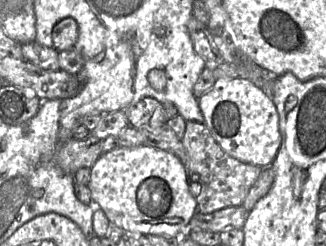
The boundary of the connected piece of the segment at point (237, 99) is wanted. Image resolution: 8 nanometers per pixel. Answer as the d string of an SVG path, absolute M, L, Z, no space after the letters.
M242 77L220 78L212 88L198 98L203 123L222 150L239 161L259 167L271 167L281 145L279 115L275 104L268 94L251 81Z

